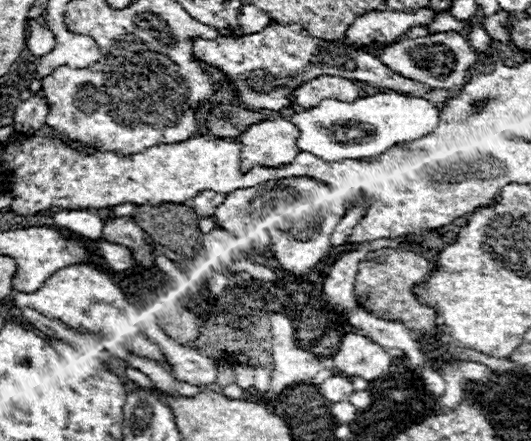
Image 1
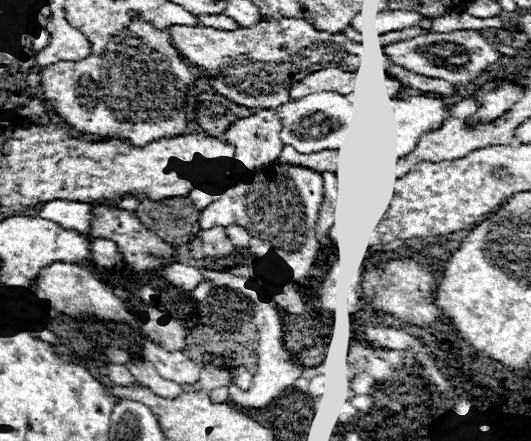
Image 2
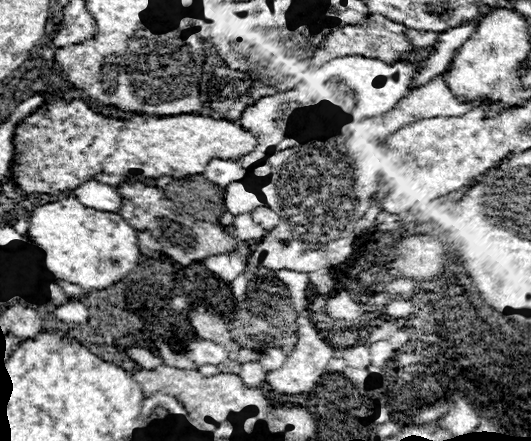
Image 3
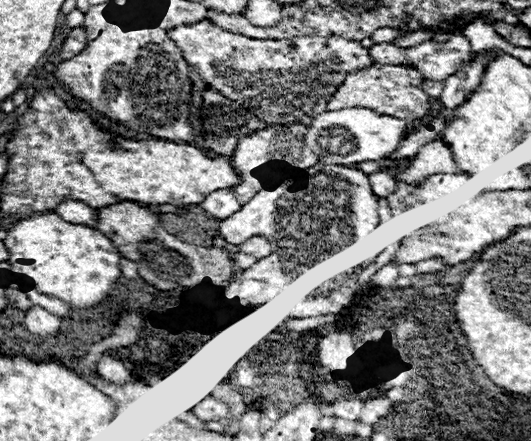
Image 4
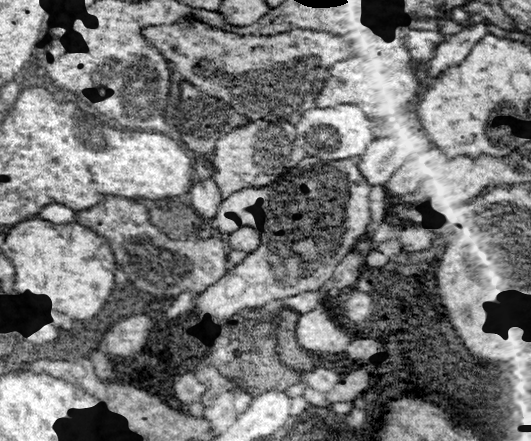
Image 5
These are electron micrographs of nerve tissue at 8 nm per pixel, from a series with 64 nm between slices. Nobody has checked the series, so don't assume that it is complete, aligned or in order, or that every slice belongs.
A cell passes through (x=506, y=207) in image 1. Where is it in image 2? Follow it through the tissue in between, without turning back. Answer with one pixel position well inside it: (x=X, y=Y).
(x=521, y=274)

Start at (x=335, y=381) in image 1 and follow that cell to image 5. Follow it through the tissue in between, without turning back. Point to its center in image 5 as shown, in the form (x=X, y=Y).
(x=322, y=379)

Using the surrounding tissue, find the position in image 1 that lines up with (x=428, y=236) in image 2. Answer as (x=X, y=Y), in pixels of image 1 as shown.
(x=419, y=230)

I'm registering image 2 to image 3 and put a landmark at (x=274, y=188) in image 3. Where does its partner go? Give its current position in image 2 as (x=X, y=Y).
(x=244, y=205)

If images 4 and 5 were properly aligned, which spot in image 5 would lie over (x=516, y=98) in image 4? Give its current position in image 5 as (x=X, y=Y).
(x=499, y=77)

